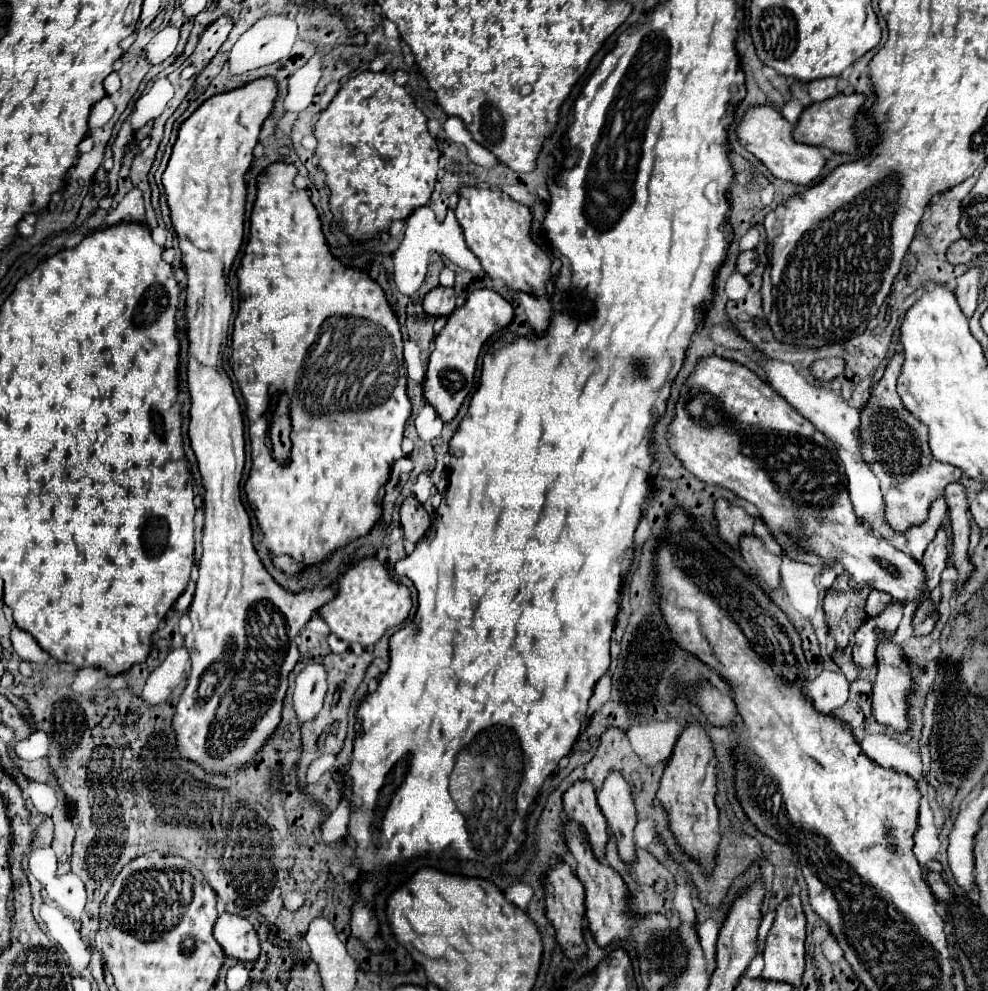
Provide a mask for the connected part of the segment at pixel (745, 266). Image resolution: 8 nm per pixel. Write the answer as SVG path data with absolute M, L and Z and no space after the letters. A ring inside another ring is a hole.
M744 251L738 255L736 261L736 271L742 275L748 275L750 271L756 269L756 251Z

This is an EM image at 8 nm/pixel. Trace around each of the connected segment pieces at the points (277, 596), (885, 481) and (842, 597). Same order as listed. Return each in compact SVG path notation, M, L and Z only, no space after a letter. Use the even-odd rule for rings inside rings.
M270 77L252 81L240 89L220 93L202 103L180 127L178 141L174 145L168 167L162 175L170 221L178 235L178 245L182 253L182 265L188 275L186 285L186 323L188 323L188 391L190 391L190 425L188 437L190 447L198 461L198 471L204 485L204 553L198 563L198 581L194 599L190 605L192 631L186 635L184 647L190 653L192 671L188 675L188 685L176 707L172 729L176 733L176 749L182 759L200 765L212 775L230 775L248 765L256 763L256 755L268 737L276 731L282 719L282 701L288 689L288 675L296 667L300 653L296 647L296 635L310 617L328 603L334 595L334 587L308 589L300 593L290 593L282 589L270 573L264 569L252 547L250 517L240 501L240 479L244 471L244 421L240 405L236 401L232 381L222 367L222 351L228 341L228 321L232 315L232 295L228 289L226 275L240 251L244 237L244 203L246 203L246 183L244 175L252 163L252 151L258 143L260 127L272 113L276 99L276 83ZM224 655L230 655L230 667L224 679L214 689L214 695L206 701L198 699L198 683L202 673Z
M896 353L888 361L882 379L874 385L868 403L860 411L858 427L862 439L862 457L878 477L886 501L886 521L898 533L906 533L910 527L922 525L928 519L930 505L944 493L944 487L962 477L960 469L932 457L928 447L928 427L916 421L916 417L904 409L896 391L896 379L900 375L902 363L904 353Z
M842 573L836 577L834 585L828 589L824 597L824 611L828 617L828 629L830 635L836 641L836 649L846 649L850 635L856 633L856 629L868 619L864 605L866 597L872 589L864 587L860 591L852 591L848 587L848 575Z

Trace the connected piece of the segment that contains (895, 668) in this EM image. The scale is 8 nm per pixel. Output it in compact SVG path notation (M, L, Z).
M882 639L878 651L878 675L874 681L874 689L872 689L872 711L878 723L882 725L890 725L896 731L906 731L908 729L908 699L914 693L914 685L912 685L912 677L910 677L910 669L904 663L902 655L900 655L900 647L894 645L890 639Z

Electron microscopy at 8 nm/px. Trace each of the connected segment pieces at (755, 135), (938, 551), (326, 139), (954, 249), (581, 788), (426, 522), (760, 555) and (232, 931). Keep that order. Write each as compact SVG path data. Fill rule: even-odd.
M770 105L748 107L736 127L736 137L740 145L750 151L774 177L792 181L796 185L810 185L822 173L826 163L826 157L820 153L818 147L804 145L792 139L792 125Z
M938 529L936 539L928 545L924 559L922 559L922 569L928 577L928 589L936 589L940 583L940 573L946 567L946 559L948 559L948 537L944 533L944 529Z
M364 71L340 85L336 97L320 113L316 123L316 157L326 173L330 189L330 211L336 223L354 239L368 241L374 235L388 231L396 219L406 219L410 213L430 201L438 171L438 145L428 133L428 119L416 107L404 87L394 83L392 73Z
M958 239L954 241L948 251L946 251L946 261L952 265L958 263L970 263L972 261L972 251L970 251L970 241L966 239Z
M588 781L574 783L564 793L564 813L566 813L568 819L582 825L596 859L602 861L604 849L606 849L606 843L608 843L606 817L602 815L600 807L596 803L594 787Z
M408 497L408 499L404 499L404 503L400 507L400 523L402 523L404 537L412 543L418 543L430 529L432 521L430 521L430 515L426 513L426 509L418 503L418 499Z
M744 535L740 537L740 553L744 561L750 565L752 571L768 585L768 587L778 587L780 585L780 563L782 557L770 553L762 539L756 535Z
M224 913L214 925L214 939L220 943L224 953L242 963L254 963L260 955L258 935L246 919Z

